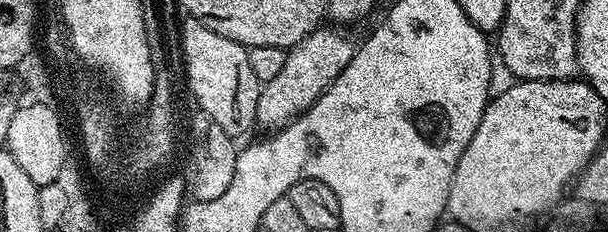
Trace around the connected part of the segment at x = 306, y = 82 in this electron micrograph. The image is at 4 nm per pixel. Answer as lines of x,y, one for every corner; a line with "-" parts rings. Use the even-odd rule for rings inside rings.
318,28
312,30
303,40
299,40
294,46
288,47
285,59
283,60
283,68
271,80
263,83
259,92
259,104
257,105
256,125
266,126
266,131
272,132
283,127
289,121
292,121
298,114
306,110
313,101
320,96
339,76
339,72
343,72
343,68
353,58
355,42
352,42
345,34
340,34
340,29
329,28
333,30
325,30
326,28

